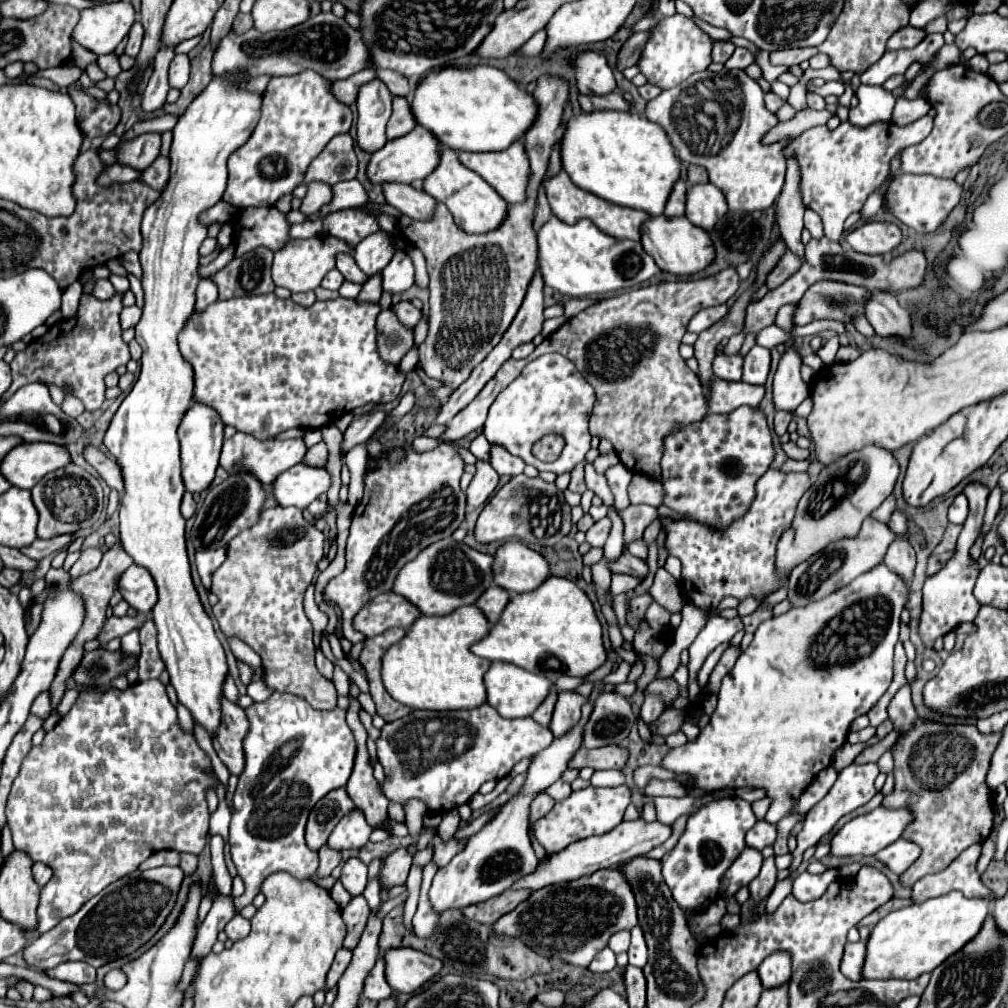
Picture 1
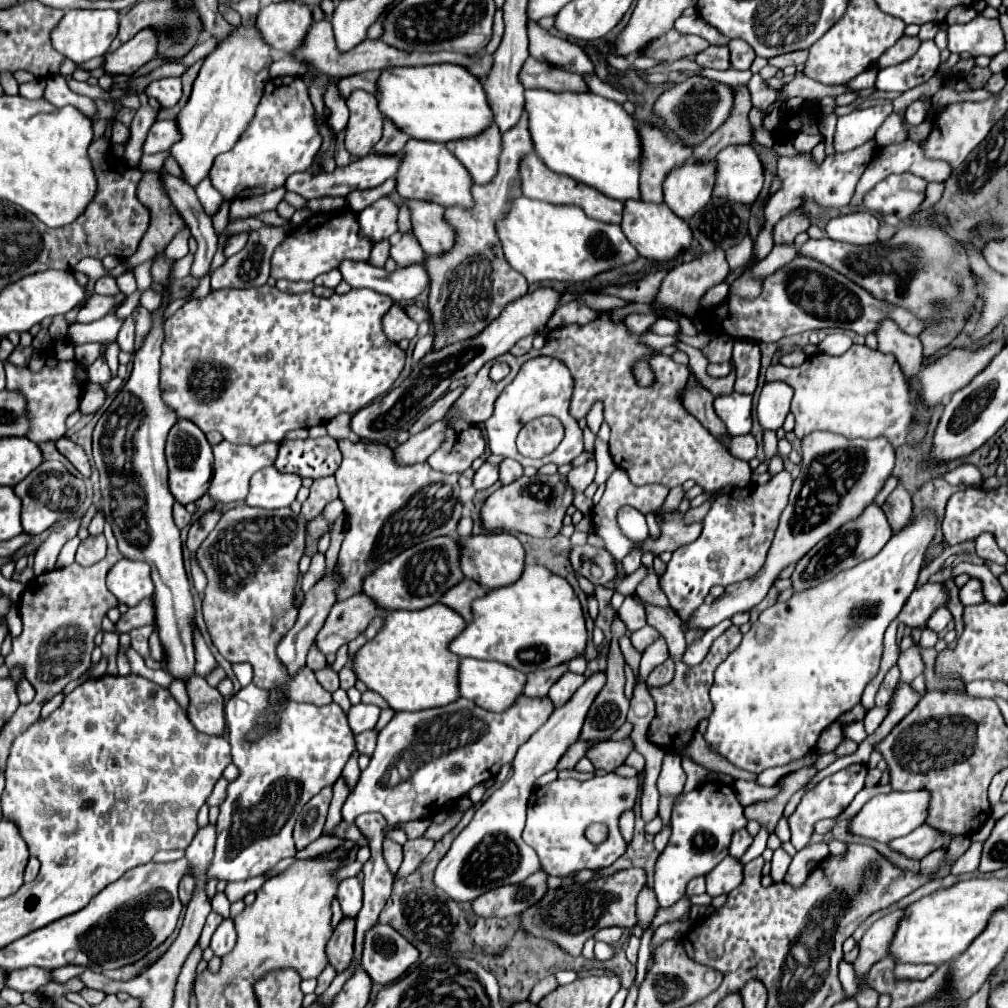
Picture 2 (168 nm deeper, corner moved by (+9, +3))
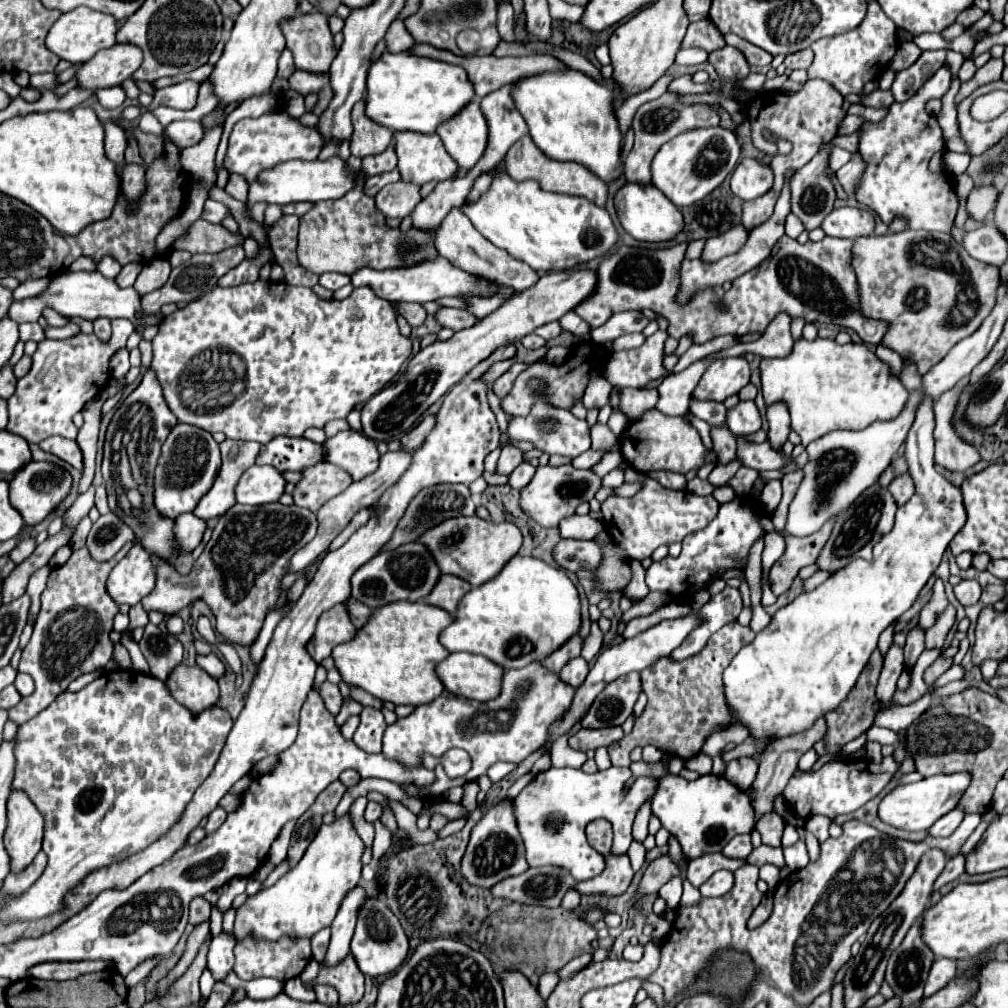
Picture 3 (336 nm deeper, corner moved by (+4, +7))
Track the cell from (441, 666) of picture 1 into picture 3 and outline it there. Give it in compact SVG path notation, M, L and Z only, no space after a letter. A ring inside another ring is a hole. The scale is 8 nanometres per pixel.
M397 601L385 609L375 609L369 623L357 631L353 641L333 649L335 667L343 681L369 691L377 699L413 707L429 703L445 691L435 669L449 657L449 651L439 643L439 635L449 623L453 623L453 615L425 601Z

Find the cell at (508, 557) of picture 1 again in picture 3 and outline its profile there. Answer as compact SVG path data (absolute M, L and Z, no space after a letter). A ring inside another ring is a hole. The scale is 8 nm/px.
M473 515L449 519L429 529L429 533L425 533L421 541L429 547L433 557L437 557L437 563L441 565L443 573L457 575L477 587L497 577L501 569L519 553L523 545L523 535L513 523L491 523Z

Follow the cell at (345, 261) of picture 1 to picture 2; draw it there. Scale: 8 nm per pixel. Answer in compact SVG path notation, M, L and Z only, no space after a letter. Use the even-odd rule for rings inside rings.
M424 259L416 265L396 267L394 271L360 261L342 261L340 273L350 287L372 289L376 293L388 295L394 301L414 301L430 285Z

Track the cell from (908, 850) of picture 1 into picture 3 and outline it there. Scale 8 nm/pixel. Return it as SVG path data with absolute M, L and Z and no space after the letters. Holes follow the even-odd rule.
M953 809L947 815L943 815L933 827L929 827L927 835L931 835L931 837L949 837L959 827L963 817L965 817L965 813L961 813L959 809Z

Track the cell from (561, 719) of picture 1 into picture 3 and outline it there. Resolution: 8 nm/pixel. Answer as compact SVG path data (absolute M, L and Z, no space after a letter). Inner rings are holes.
M577 657L577 659L569 661L569 665L565 665L565 669L561 669L561 681L577 689L585 681L587 673L589 673L589 665L585 663L583 657Z

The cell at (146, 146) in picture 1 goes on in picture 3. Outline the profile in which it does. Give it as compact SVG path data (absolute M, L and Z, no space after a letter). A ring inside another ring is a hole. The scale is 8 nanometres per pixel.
M173 121L163 131L163 137L169 139L179 149L199 143L203 139L203 135L205 135L205 131L201 129L199 121Z

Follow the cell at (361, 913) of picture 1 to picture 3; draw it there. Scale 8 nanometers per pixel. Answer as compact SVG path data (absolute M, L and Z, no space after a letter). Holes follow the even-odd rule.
M349 953L349 957L345 957L337 965L321 965L318 977L306 988L314 989L317 983L333 985L339 991L339 1003L349 1005L363 997L363 981L365 975L357 967L353 953Z

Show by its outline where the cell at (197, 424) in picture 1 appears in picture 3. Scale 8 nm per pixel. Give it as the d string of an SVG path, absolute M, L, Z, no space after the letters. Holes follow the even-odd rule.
M177 423L175 429L169 433L161 461L157 465L155 473L155 505L165 513L167 517L177 517L179 513L193 511L199 503L199 499L211 489L217 473L221 467L221 455L219 455L219 445L211 437L211 433L187 425L187 423Z

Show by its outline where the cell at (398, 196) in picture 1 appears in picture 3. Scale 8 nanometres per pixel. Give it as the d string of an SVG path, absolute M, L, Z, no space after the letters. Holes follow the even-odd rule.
M453 207L447 213L447 217L443 219L443 223L435 229L433 243L435 243L437 253L441 257L445 257L449 263L457 265L459 269L493 279L503 285L509 285L515 291L529 289L529 285L533 285L537 281L537 273L533 273L533 269L529 269L529 265L525 265L521 261L513 261L513 257L509 257L503 249L497 249L491 241L485 241L485 237L481 237L481 233L477 233L477 229L469 221L469 217L465 217L465 213L459 207Z

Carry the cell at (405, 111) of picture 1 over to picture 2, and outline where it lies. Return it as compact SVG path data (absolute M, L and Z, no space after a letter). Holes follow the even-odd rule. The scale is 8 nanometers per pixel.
M386 119L384 121L384 135L382 135L380 143L374 145L374 153L380 153L380 155L398 155L408 139L410 139L408 135L404 135L400 129L394 127L392 121Z

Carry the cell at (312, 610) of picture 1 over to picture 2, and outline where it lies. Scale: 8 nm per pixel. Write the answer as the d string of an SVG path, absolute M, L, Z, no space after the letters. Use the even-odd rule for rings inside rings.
M312 645L310 653L308 653L308 659L306 659L306 665L312 669L312 671L320 671L326 667L326 657Z

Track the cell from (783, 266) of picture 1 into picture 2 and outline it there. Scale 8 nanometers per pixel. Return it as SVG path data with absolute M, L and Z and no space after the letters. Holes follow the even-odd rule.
M802 207L794 209L794 213L788 213L786 217L782 217L780 223L776 223L774 227L774 241L778 243L792 243L794 237L802 231L806 231L810 227L810 217L802 211Z

